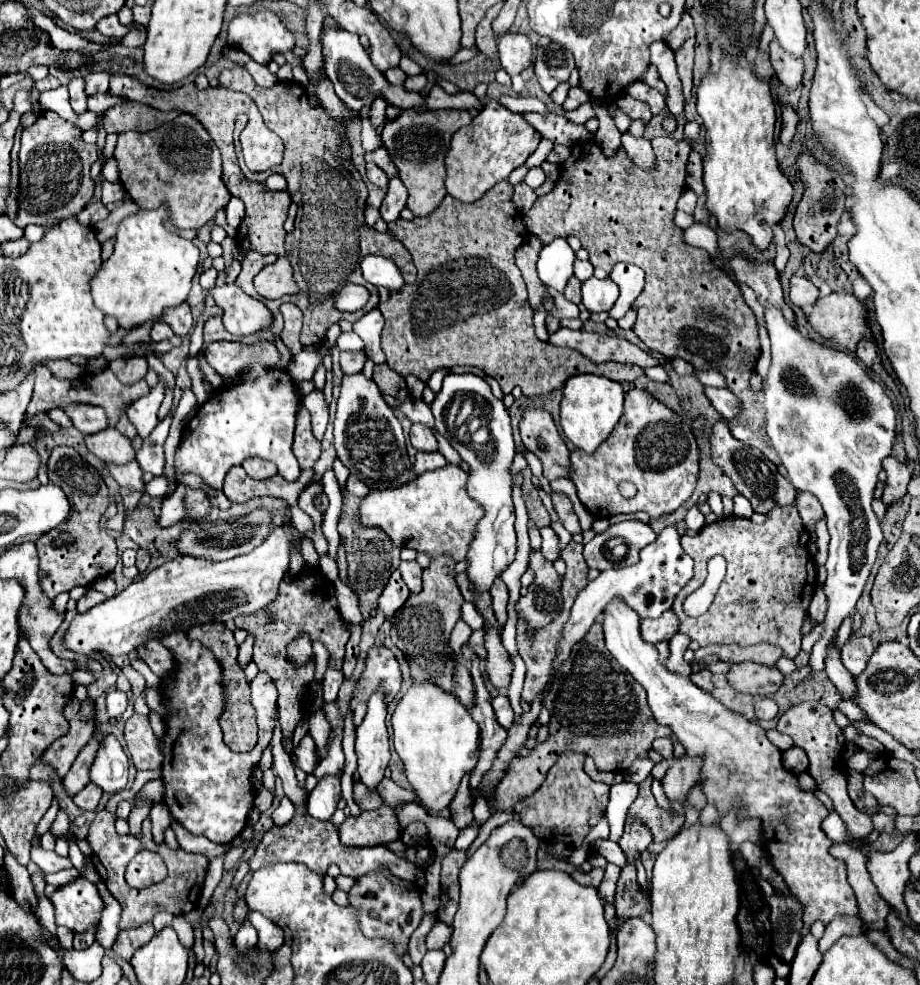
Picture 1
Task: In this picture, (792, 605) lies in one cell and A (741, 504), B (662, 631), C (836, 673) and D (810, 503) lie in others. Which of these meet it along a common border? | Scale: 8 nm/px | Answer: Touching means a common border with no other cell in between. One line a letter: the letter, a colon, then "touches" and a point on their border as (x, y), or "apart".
A: touches (740, 517)
B: touches (677, 619)
C: apart
D: touches (802, 518)

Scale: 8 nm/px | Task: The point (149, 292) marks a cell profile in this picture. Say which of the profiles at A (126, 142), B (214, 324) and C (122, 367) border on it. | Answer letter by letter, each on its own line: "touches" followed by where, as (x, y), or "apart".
A: touches (158, 208)
B: apart
C: apart

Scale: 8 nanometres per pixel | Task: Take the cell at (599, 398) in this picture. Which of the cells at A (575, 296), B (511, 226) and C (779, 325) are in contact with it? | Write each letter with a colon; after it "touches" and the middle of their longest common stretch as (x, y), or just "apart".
A: apart
B: touches (593, 374)
C: apart

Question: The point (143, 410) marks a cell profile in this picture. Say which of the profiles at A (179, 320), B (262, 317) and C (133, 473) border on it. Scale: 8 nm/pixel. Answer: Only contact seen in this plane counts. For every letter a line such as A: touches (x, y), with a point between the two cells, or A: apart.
A: apart
B: apart
C: apart

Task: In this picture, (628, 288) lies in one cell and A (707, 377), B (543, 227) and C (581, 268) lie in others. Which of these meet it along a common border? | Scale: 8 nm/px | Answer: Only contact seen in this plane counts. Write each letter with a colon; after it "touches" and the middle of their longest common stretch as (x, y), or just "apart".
A: apart
B: touches (639, 268)
C: apart

